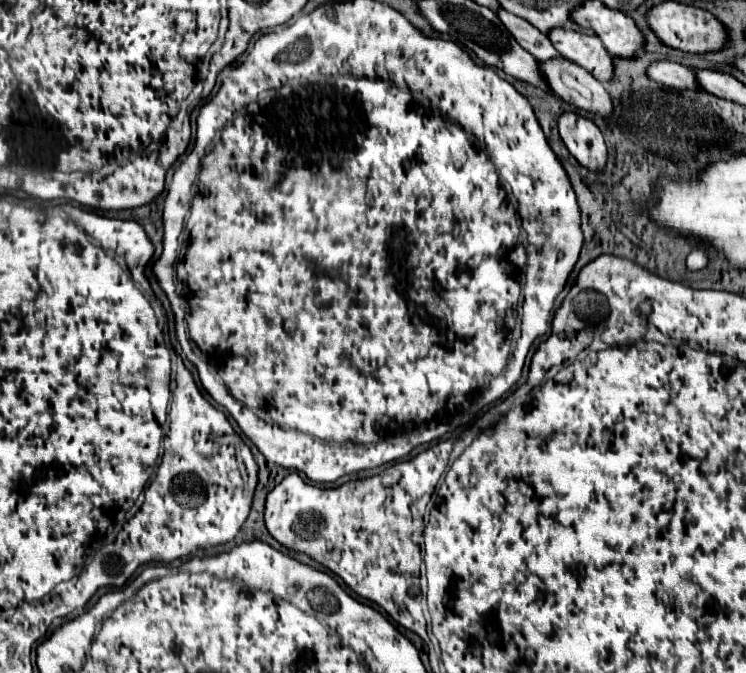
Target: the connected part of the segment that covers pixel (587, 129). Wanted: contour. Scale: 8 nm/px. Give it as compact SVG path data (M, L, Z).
M566 113L560 117L558 129L564 145L582 167L590 169L592 173L604 171L608 161L606 143L600 129L590 119L576 113Z

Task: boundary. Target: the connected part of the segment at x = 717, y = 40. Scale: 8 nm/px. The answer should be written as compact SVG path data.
M674 1L660 3L648 13L648 23L668 47L674 47L686 53L694 53L694 55L718 53L718 51L724 51L728 45L728 33L722 21L716 19L710 11L704 11L694 5L684 5Z

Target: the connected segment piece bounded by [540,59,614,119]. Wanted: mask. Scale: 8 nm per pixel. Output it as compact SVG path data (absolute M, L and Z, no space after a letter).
M556 59L540 63L540 67L544 67L544 77L554 93L564 101L576 105L578 109L600 115L602 119L610 119L614 115L614 103L606 87L592 79L592 75L588 75L588 71L576 63L568 59Z

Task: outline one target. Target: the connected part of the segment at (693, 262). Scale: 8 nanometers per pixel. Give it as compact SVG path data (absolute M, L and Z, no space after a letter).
M694 247L692 253L686 259L686 265L688 265L690 271L702 269L702 267L706 267L706 263L708 263L708 253L702 247Z

